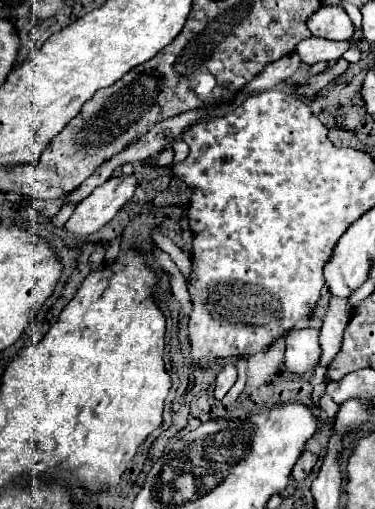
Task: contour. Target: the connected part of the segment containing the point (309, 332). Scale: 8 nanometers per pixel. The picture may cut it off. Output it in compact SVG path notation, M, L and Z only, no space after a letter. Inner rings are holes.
M304 328L304 330L290 330L286 334L286 352L284 362L286 368L298 376L308 370L314 370L320 360L320 344L318 344L318 330Z

